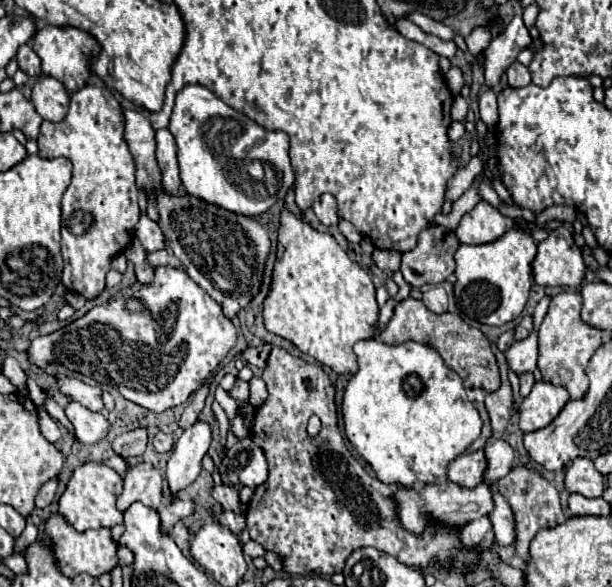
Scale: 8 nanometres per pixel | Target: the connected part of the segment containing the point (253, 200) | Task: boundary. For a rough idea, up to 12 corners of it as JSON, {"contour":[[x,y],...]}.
{"contour":[[202,85],[170,133],[194,197],[256,217],[294,187],[288,135]]}

